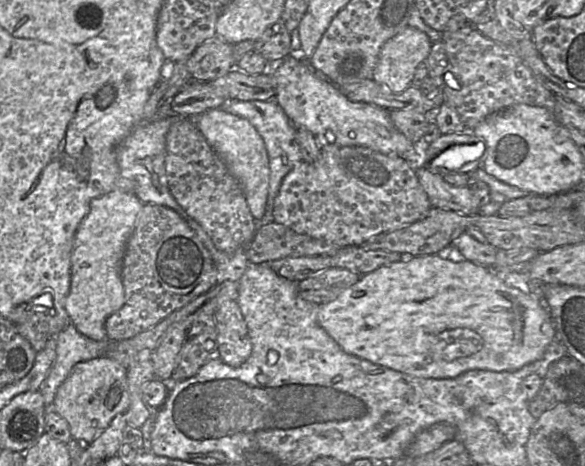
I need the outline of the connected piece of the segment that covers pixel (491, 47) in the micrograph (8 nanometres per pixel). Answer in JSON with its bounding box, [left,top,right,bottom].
[442,26,556,129]

